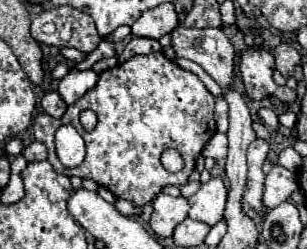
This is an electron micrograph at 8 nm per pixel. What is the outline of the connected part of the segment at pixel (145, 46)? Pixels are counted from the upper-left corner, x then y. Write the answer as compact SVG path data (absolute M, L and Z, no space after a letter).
M133 36L133 38L129 40L129 44L125 46L125 50L119 54L119 62L131 60L131 58L137 56L137 54L151 54L151 52L157 52L157 50L161 50L161 44L159 44L157 40Z

